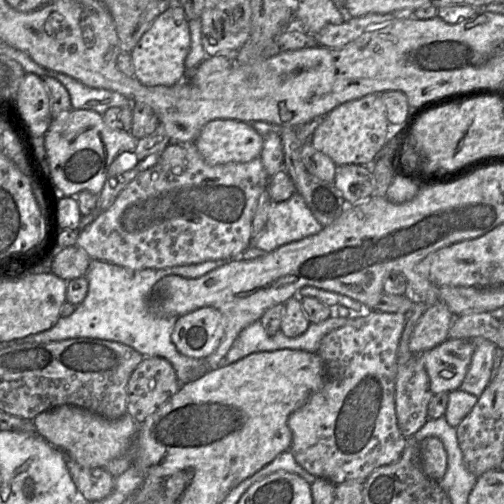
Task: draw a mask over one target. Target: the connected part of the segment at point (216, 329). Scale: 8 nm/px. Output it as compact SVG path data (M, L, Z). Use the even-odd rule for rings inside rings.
M201 307L176 319L171 340L188 357L205 359L224 335L224 317L214 307Z

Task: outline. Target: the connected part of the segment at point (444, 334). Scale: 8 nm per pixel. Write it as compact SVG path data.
M443 302L429 306L417 321L409 340L413 354L430 350L449 338L454 314Z

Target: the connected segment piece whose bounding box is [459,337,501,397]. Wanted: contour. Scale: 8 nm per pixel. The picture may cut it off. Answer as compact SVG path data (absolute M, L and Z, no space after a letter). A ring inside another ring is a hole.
M483 337L472 339L474 352L467 373L459 389L480 396L492 378L499 364L501 351L496 345Z

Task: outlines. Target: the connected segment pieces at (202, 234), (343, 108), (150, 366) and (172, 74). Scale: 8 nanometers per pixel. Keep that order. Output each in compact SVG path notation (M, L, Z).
M171 142L161 153L157 163L138 173L136 177L119 193L113 204L102 212L89 226L79 232L76 246L82 248L91 260L101 260L131 270L163 269L174 266L201 263L209 260L231 260L239 258L250 246L252 237L252 219L261 193L268 189L269 177L260 157L245 163L210 164L197 150L193 142Z
M369 94L343 103L324 116L308 140L330 157L337 166L359 164L370 166L379 156L392 133L386 108L380 94Z
M157 356L144 357L127 385L127 414L137 424L163 406L181 387L171 363Z
M163 7L131 51L134 77L146 86L173 86L186 77L185 59L190 50L188 19L182 8Z

